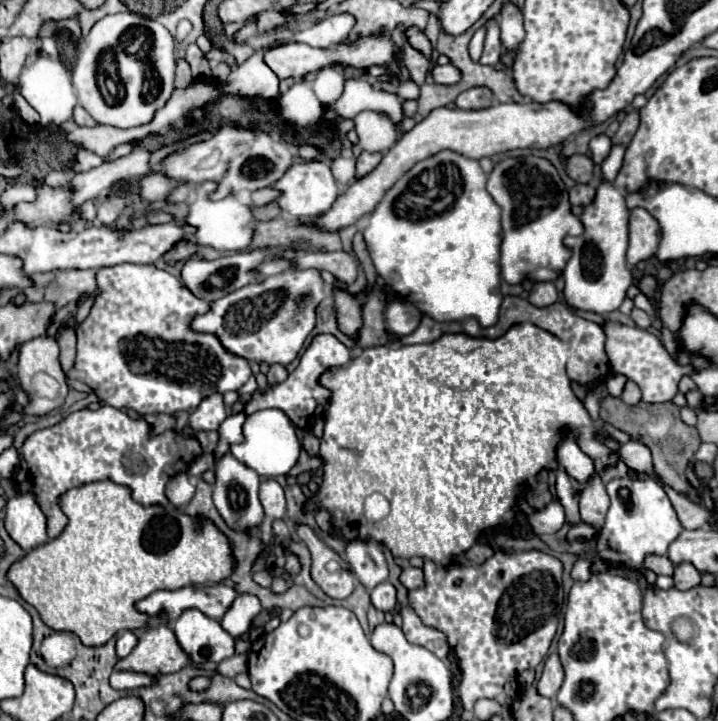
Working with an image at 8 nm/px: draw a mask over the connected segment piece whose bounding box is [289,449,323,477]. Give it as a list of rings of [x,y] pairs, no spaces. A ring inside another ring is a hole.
[[[302,449],[298,462],[290,470],[291,476],[297,477],[302,472],[312,472],[321,469],[323,461],[319,456],[309,456],[305,450]]]

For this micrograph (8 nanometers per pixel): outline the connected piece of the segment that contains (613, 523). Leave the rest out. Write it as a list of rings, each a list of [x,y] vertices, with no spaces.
[[[615,478],[607,484],[607,494],[611,498],[611,506],[607,512],[607,520],[595,538],[595,556],[607,564],[625,564],[645,574],[645,556],[665,556],[669,544],[683,530],[673,510],[673,504],[665,490],[653,478]]]

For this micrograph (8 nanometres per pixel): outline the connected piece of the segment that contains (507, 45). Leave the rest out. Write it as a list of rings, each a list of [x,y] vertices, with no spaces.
[[[511,2],[503,4],[499,28],[501,28],[501,44],[503,44],[503,48],[509,50],[509,52],[515,52],[521,46],[523,38],[525,38],[523,16],[521,16],[521,10],[515,4],[511,4]]]

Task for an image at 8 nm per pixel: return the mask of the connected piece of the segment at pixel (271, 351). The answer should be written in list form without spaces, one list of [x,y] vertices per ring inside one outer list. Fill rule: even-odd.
[[[287,270],[267,276],[257,284],[243,286],[211,304],[207,314],[193,320],[193,330],[219,336],[221,344],[251,362],[287,366],[303,348],[305,338],[315,326],[315,308],[323,300],[323,278],[319,270]]]

